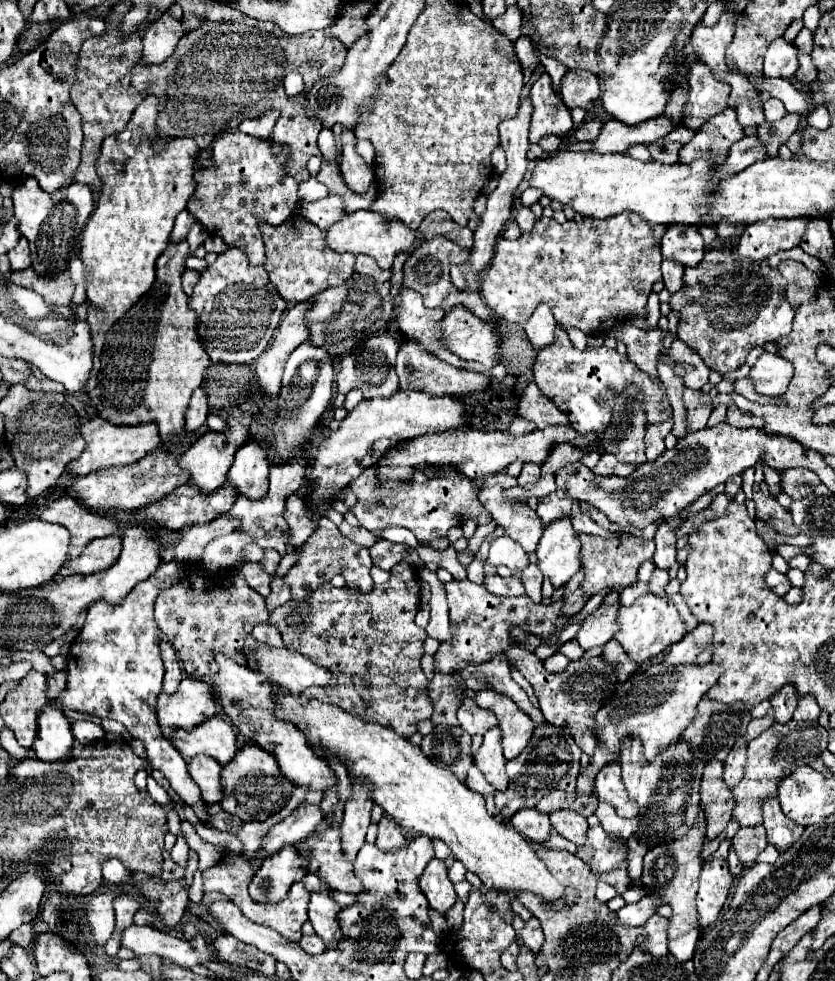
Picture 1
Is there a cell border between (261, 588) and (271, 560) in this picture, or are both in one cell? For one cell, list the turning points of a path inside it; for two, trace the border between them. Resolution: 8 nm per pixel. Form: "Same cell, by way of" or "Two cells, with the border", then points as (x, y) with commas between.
Two cells, with the border (261, 562), (261, 565), (264, 567), (265, 573), (274, 576)

